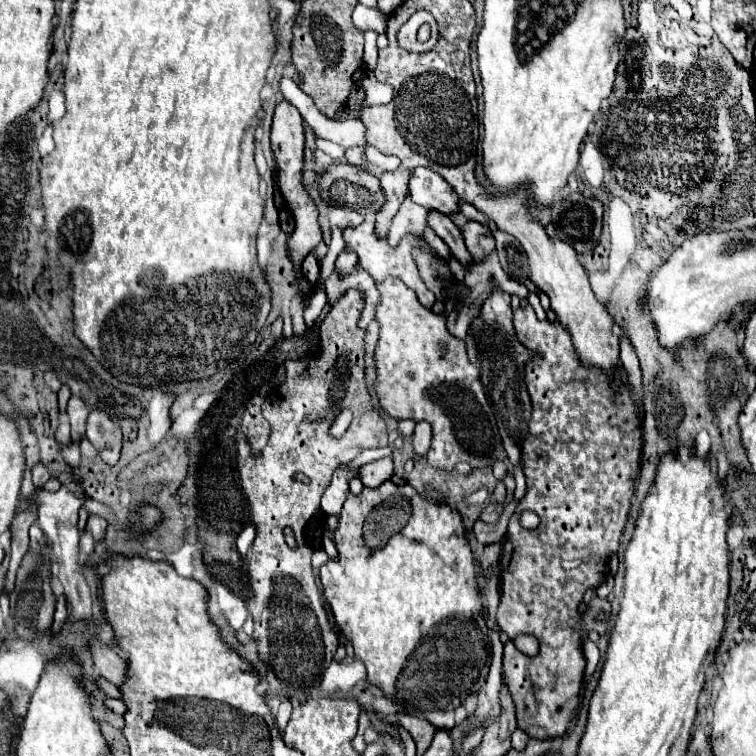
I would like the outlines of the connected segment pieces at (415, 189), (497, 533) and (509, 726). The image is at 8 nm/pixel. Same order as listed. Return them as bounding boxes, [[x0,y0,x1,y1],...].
[[409,167,459,213],[473,501,515,545],[499,687,517,741]]

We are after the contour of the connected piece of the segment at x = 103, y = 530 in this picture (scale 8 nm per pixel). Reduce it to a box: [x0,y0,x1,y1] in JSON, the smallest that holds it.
[85,515,107,545]

